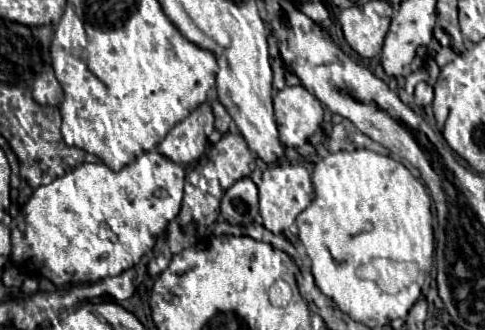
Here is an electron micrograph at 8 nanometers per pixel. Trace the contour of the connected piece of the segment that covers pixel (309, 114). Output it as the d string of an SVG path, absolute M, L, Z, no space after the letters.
M302 85L284 87L274 95L276 123L286 147L300 147L320 128L324 109Z

